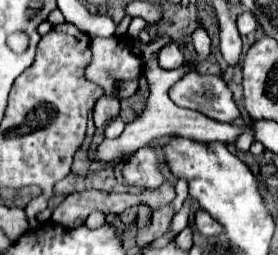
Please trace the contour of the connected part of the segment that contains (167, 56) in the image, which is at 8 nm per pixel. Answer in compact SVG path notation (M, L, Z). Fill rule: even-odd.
M171 43L159 51L159 65L163 69L177 69L185 63L185 53L177 43Z

